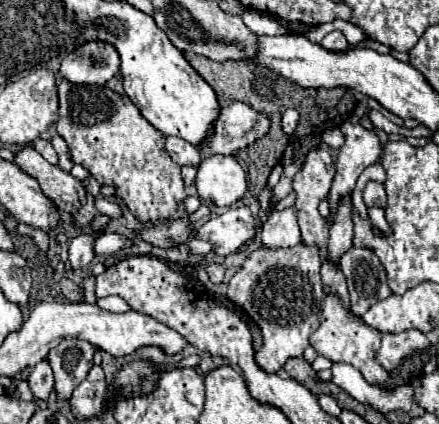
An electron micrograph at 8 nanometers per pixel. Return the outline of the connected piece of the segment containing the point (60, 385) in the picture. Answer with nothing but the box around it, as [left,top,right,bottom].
[48,339,94,399]

